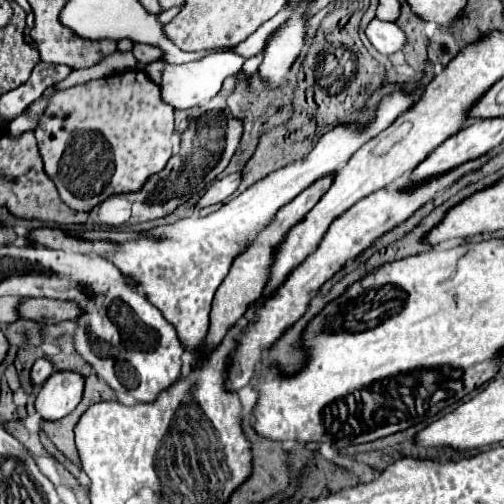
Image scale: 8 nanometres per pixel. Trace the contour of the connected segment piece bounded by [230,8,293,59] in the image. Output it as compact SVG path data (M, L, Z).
M283 8L273 18L262 24L245 41L231 47L230 50L241 54L245 59L260 53L265 46L268 35L286 21L293 10Z

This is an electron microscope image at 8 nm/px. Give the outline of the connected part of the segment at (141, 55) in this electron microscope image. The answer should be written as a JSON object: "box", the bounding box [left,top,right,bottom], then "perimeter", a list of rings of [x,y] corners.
{"box":[137,44,161,62],"perimeter":[[[137,44],[137,60],[139,62],[153,62],[161,58],[161,50],[157,50],[155,46],[149,44]]]}

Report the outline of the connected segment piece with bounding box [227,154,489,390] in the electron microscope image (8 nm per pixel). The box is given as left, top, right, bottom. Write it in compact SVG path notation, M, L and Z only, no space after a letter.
M481 156L469 162L463 162L463 166L455 166L453 170L437 176L437 178L429 178L431 182L425 182L425 186L417 186L417 190L413 190L413 194L405 194L405 190L401 188L383 188L373 192L371 196L363 198L361 202L357 202L351 210L347 210L345 214L341 214L327 230L327 234L323 236L323 240L319 242L317 250L307 256L289 276L287 280L279 286L277 294L273 294L267 302L263 302L259 308L253 308L253 312L247 312L245 318L249 318L249 330L245 330L245 334L239 338L239 346L233 354L233 364L229 368L229 382L227 388L229 390L239 390L243 386L249 384L251 376L255 374L255 364L261 360L261 352L267 350L283 332L287 326L291 326L293 322L297 322L307 304L309 304L309 292L317 290L325 280L329 280L347 260L355 258L359 252L363 252L365 248L369 248L373 244L375 238L379 238L383 232L389 232L391 228L395 228L397 224L405 222L417 208L421 208L425 202L429 202L441 188L449 186L451 182L463 178L465 174L477 172L483 164L489 162L489 156Z

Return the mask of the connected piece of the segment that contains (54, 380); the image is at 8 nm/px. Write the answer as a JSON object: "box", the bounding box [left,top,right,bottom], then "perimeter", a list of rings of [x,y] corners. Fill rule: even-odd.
{"box":[35,370,85,420],"perimeter":[[[55,370],[41,386],[35,408],[45,420],[59,420],[75,410],[85,388],[85,376],[73,370]]]}

